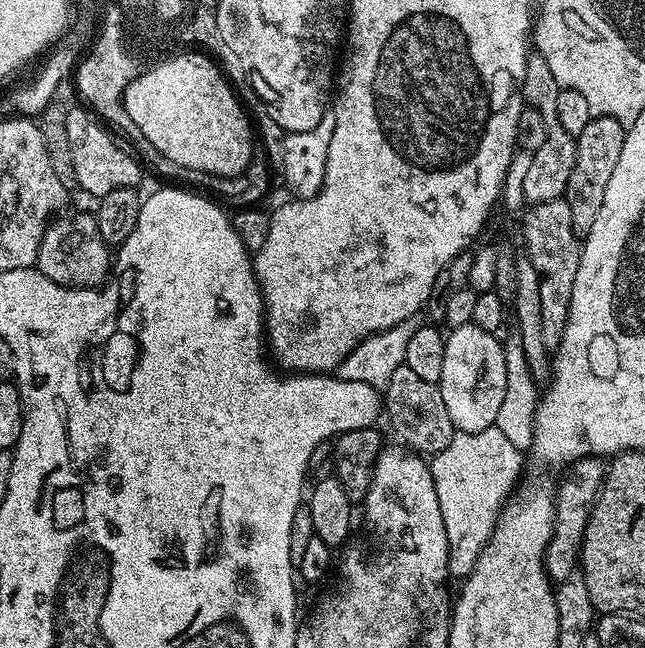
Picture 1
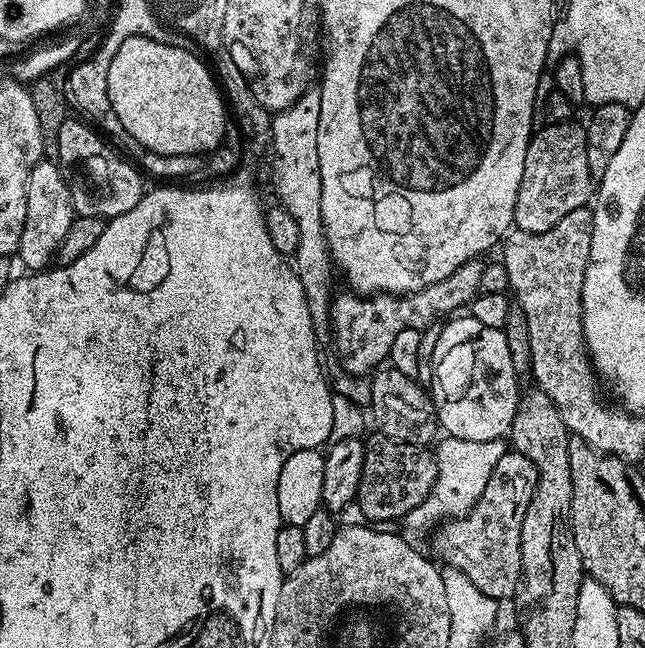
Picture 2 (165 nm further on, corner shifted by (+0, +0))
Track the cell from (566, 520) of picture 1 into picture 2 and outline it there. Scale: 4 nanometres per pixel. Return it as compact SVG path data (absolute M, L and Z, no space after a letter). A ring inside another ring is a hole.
M506 450L472 508L464 516L441 523L435 533L436 550L445 560L443 563L466 574L491 600L500 602L503 596L517 595L522 579L522 550L519 548L522 518L535 489L536 464L518 451Z

